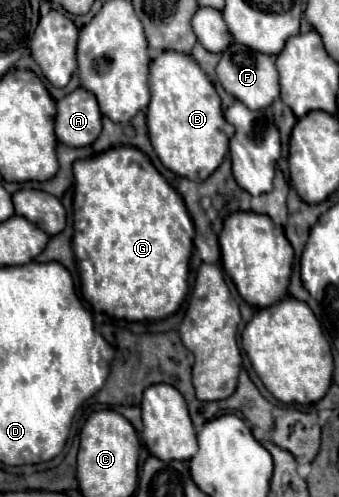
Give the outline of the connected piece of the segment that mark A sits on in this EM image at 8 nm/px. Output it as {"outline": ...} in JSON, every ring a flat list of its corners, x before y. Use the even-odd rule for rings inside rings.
{"outline":[[76,88,56,102,56,138,66,146,90,146,102,130,96,96]]}

